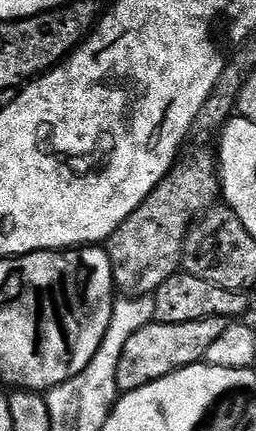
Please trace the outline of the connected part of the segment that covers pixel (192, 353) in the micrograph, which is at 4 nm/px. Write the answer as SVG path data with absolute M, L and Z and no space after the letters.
M199 319L189 323L158 323L150 322L144 328L138 329L128 343L121 357L117 371L117 385L121 392L137 391L154 381L183 367L192 367L205 358L210 345L214 345L224 331L230 326L226 319Z

